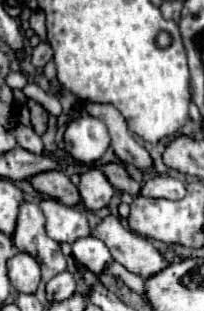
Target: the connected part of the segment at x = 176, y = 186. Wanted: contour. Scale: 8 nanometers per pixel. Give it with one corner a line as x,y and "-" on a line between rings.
154,176
144,182
142,196
148,198
168,198
168,200
180,200
186,194
186,184
172,178
172,176

